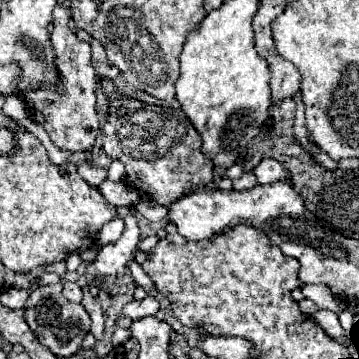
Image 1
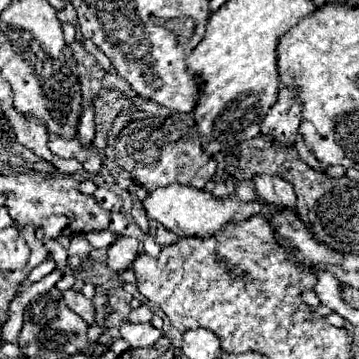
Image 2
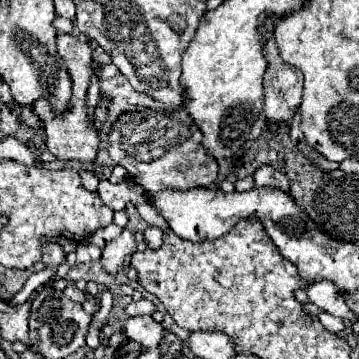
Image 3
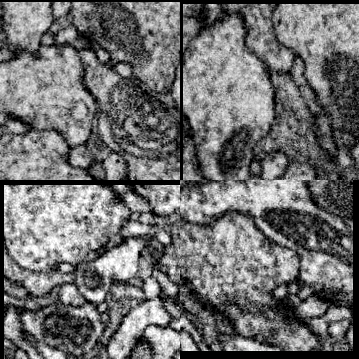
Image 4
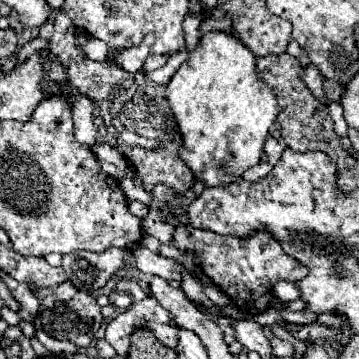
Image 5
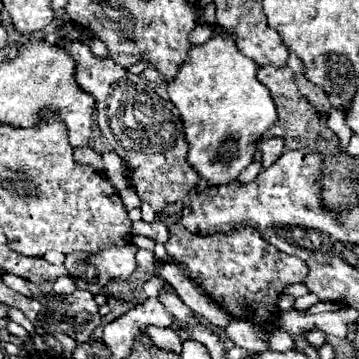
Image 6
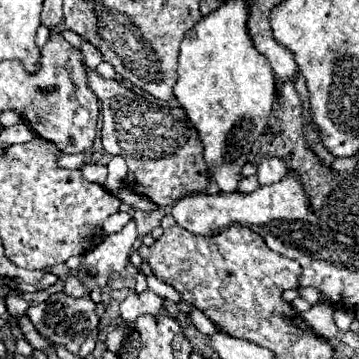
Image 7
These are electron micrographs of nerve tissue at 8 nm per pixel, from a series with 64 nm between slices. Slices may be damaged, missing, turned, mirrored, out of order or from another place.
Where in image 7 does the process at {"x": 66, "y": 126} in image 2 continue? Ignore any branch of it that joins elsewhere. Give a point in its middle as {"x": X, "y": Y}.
{"x": 16, "y": 1}

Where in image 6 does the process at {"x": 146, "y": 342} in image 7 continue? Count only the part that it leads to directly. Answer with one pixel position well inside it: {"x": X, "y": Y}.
{"x": 167, "y": 340}

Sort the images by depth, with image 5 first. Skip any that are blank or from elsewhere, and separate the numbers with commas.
5, 6, 4, 7, 1, 3, 2

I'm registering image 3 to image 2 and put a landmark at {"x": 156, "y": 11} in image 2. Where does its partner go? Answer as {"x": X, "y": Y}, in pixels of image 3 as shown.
{"x": 157, "y": 9}

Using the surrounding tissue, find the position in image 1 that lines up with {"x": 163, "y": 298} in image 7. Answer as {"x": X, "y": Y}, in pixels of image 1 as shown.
{"x": 166, "y": 302}

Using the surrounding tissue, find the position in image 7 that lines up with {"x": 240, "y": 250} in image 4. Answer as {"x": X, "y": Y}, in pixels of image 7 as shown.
{"x": 244, "y": 259}

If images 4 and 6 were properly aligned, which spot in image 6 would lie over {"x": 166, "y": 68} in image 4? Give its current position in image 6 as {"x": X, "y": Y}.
{"x": 168, "y": 69}

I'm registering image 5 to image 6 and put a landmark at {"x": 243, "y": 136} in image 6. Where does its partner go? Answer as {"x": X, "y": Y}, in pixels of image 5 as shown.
{"x": 244, "y": 140}

